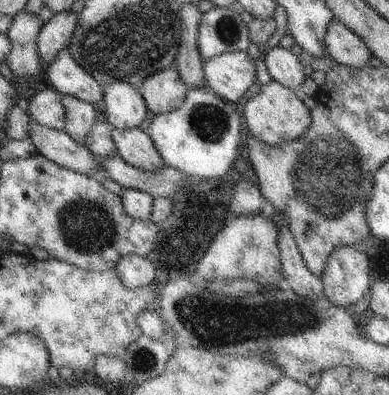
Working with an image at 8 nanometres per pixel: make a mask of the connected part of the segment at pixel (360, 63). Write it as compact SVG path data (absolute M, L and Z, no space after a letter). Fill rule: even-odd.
M333 19L327 25L325 51L335 63L349 65L355 69L371 67L371 49L359 35L355 35L341 21Z

